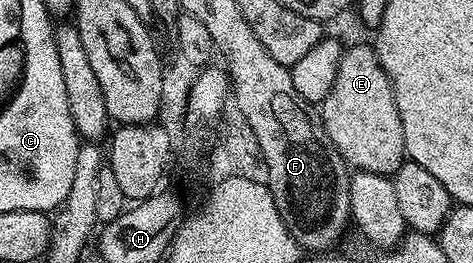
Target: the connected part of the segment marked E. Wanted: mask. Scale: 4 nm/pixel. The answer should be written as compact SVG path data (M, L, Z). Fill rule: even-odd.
M359 43L344 50L337 77L333 77L333 89L329 89L329 97L321 104L321 114L325 133L348 168L388 177L401 169L407 153L401 113L397 113L391 82L385 69L381 69L374 46Z

